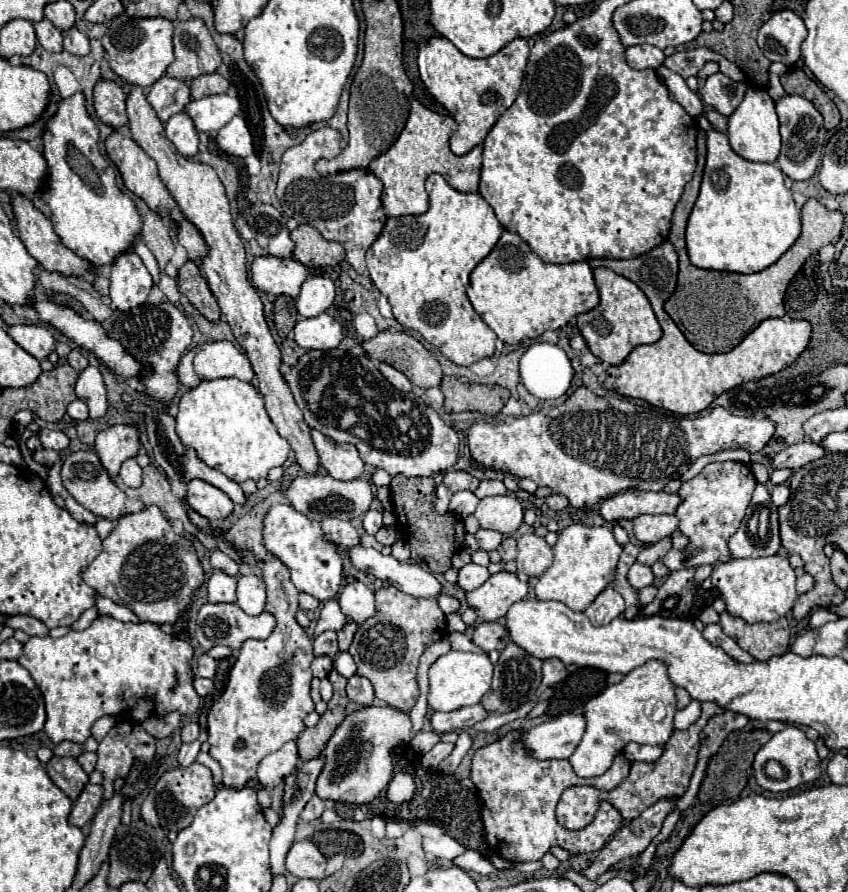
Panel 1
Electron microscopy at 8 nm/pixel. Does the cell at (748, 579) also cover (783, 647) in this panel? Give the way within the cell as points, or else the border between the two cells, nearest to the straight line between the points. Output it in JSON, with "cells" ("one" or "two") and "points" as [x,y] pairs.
{"cells":"two","points":[[726,610],[729,615],[741,618],[748,624],[772,623],[781,619],[781,617],[786,617]]}

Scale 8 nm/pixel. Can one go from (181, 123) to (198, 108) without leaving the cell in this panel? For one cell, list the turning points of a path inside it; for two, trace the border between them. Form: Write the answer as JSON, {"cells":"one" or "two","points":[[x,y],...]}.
{"cells":"two","points":[[185,110],[191,116],[191,119],[193,119],[193,123],[195,124],[195,127],[197,128],[198,132]]}

